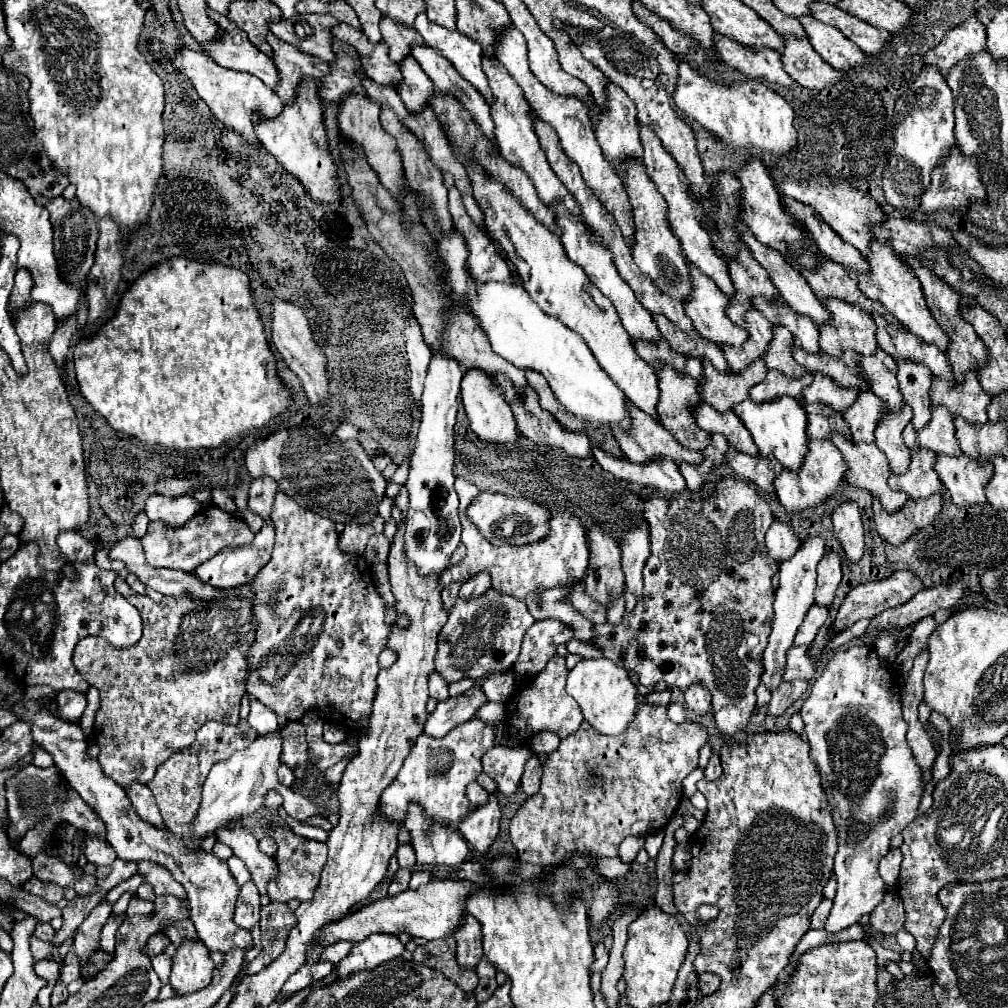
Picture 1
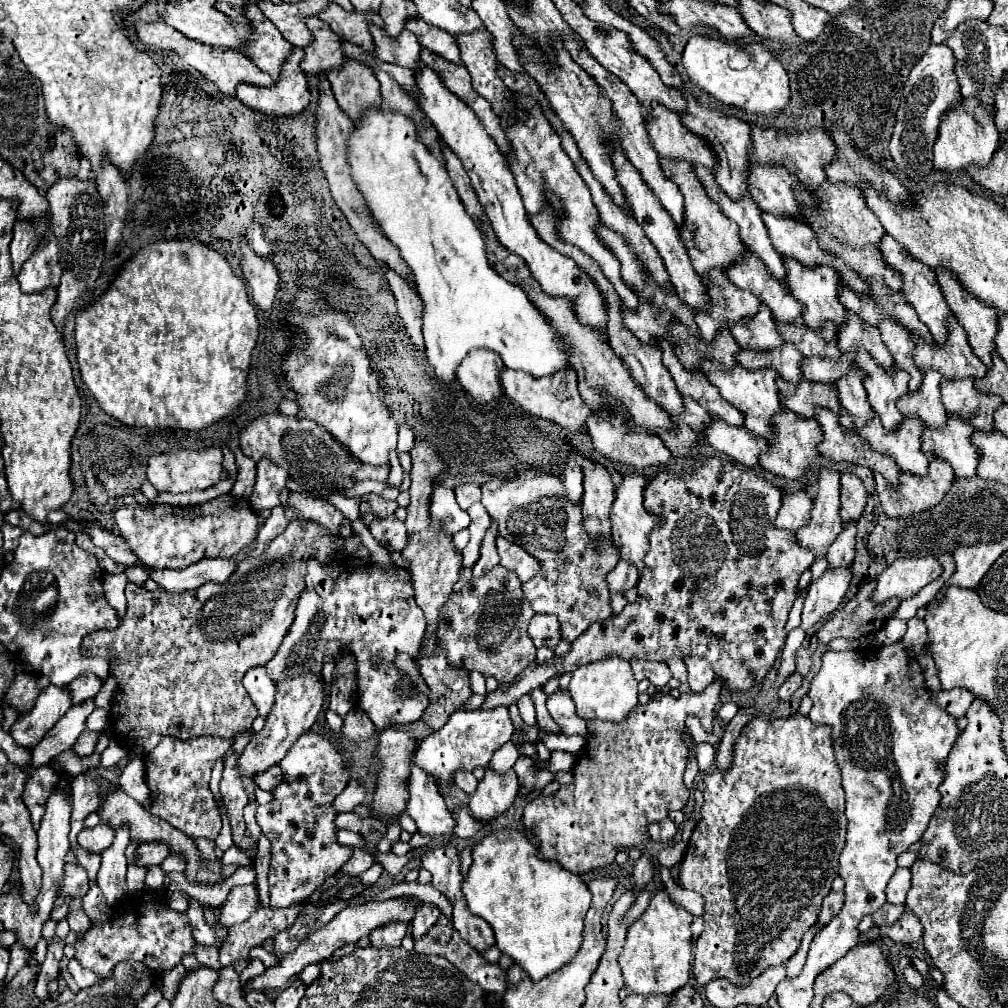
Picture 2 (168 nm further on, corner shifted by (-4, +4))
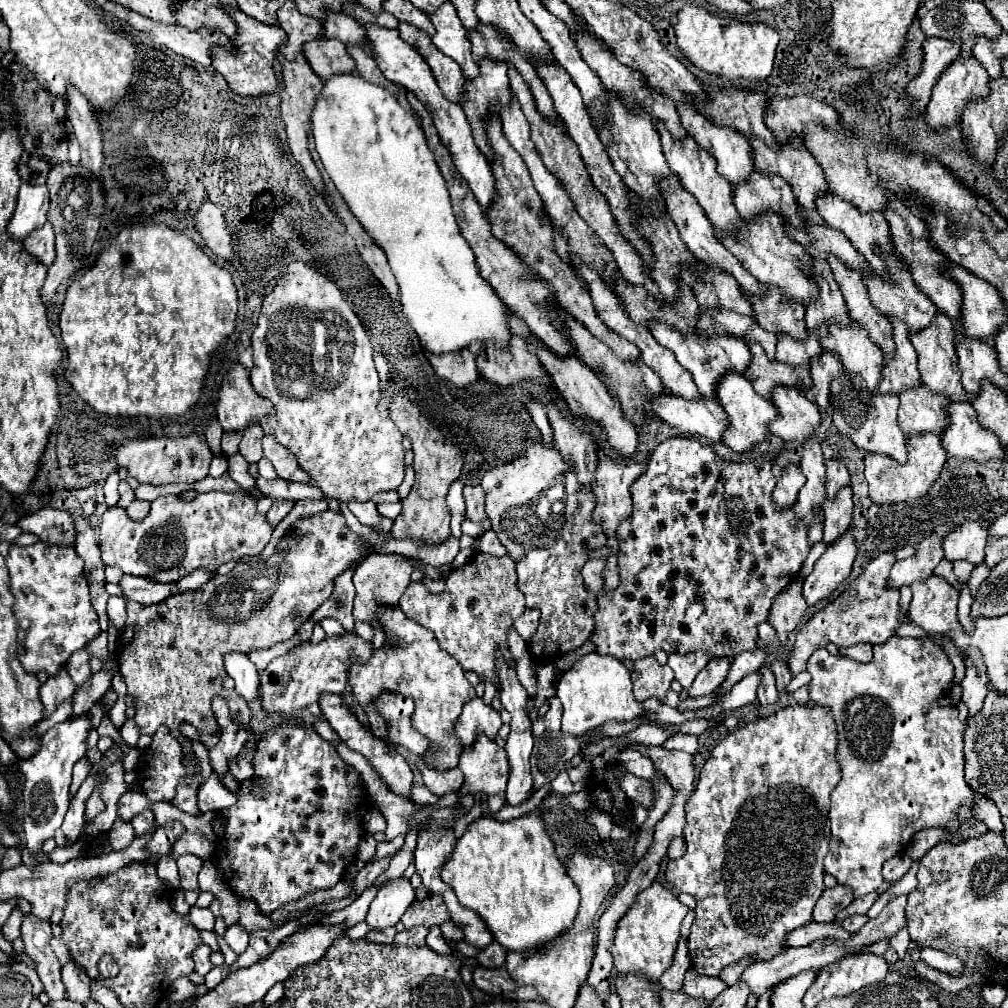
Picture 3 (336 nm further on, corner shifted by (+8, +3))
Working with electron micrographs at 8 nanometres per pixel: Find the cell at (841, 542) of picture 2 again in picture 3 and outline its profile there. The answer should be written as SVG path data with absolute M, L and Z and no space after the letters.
M850 487L842 489L836 499L826 499L824 503L826 521L824 521L824 543L832 545L842 537L852 523L852 491Z

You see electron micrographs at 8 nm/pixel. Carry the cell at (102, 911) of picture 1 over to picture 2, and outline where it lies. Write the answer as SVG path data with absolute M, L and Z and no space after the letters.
M124 822L116 834L110 848L106 848L102 856L102 866L98 872L98 886L110 906L114 906L120 898L126 896L126 856L124 850L130 842L130 828Z

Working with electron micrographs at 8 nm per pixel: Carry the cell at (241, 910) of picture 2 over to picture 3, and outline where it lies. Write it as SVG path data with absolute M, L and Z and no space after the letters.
M192 907L190 909L190 917L192 917L192 925L196 929L206 929L206 931L212 931L214 923L216 923L216 917L210 909L200 909L200 907Z

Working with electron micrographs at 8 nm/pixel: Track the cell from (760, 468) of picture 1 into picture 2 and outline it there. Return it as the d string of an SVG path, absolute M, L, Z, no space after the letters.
M712 416L702 434L710 446L728 454L734 462L746 468L758 466L758 456L762 450L768 450L764 438L754 436L750 430L744 430L744 426L730 426L716 416Z

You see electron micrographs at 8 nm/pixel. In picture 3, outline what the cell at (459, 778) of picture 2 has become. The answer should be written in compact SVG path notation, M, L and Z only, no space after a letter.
M382 607L378 617L380 617L382 625L388 627L388 633L392 633L392 641L396 647L386 649L382 645L380 649L376 649L372 653L368 663L358 663L358 661L352 663L352 667L350 667L352 693L354 693L356 701L364 707L364 711L368 715L370 731L376 737L386 737L386 727L384 727L384 719L380 719L380 715L376 715L376 711L368 709L370 707L368 697L372 701L372 697L376 697L376 693L382 689L392 689L402 695L410 695L415 703L412 727L418 733L422 733L424 737L428 737L428 743L430 743L426 755L422 757L424 763L436 771L450 771L458 765L458 759L462 753L458 739L452 735L452 723L460 715L462 705L468 699L476 697L474 687L466 681L464 671L456 663L456 659L452 659L452 655L444 653L444 649L436 643L436 637L432 635L432 631L410 621L400 609Z

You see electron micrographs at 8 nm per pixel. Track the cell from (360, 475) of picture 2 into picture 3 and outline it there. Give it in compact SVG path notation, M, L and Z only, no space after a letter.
M264 435L262 447L264 447L264 457L274 465L278 477L288 479L288 481L292 479L304 485L312 483L312 477L304 469L300 469L300 465L296 463L296 457L290 455L290 451L286 451L282 445L278 445L272 435Z

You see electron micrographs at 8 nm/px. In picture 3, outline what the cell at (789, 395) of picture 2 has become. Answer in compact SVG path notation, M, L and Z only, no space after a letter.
M748 343L748 347L752 351L752 363L750 363L750 369L746 371L746 377L750 379L754 391L760 397L770 401L772 391L778 385L796 387L800 391L808 391L812 387L812 377L808 369L790 367L778 361L768 361L768 357L764 355L764 349L758 347L758 343Z

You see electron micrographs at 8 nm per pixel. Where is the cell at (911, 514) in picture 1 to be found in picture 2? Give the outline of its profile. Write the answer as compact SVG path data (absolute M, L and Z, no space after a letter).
M932 456L930 464L928 464L928 474L924 478L918 478L918 476L908 474L908 472L900 472L898 486L892 486L892 484L888 486L888 482L882 478L880 472L874 472L874 478L876 478L876 492L880 496L880 502L882 502L882 508L884 508L886 516L900 518L900 516L918 514L922 510L928 510L928 508L936 506L944 498L944 494L950 490L950 484L954 480L954 470L946 460L942 460L938 456Z

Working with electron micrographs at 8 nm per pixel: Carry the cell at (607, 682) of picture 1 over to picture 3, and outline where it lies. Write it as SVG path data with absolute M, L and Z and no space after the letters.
M588 653L578 659L558 681L556 695L562 701L562 733L584 735L586 731L604 725L612 719L636 719L644 705L634 699L630 671L612 655Z

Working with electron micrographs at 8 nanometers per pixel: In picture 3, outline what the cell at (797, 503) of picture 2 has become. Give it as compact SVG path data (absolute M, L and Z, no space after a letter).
M794 465L788 467L782 473L782 479L776 483L776 487L772 491L772 501L774 501L776 511L784 511L790 505L794 505L794 501L798 497L798 491L802 489L804 483L806 483L806 477L802 475L802 471Z

